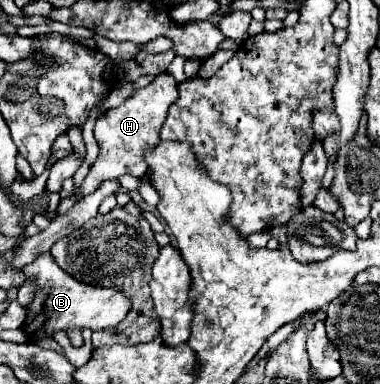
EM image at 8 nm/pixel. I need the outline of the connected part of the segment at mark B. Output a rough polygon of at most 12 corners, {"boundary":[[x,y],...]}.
{"boundary":[[49,252],[23,274],[29,340],[115,328],[131,302],[63,272]]}

